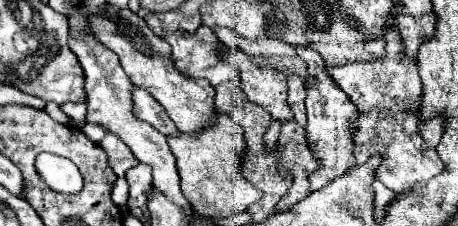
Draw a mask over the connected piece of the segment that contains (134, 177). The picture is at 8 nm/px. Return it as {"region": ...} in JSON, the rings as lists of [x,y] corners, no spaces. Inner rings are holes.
{"region":[[[138,164],[126,172],[126,180],[130,184],[130,200],[124,210],[136,208],[136,206],[138,208],[146,206],[148,194],[152,190],[152,170],[148,170],[148,166],[144,166],[144,164]]]}

